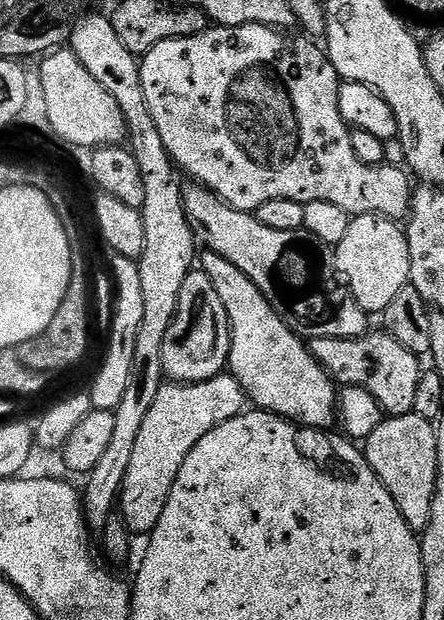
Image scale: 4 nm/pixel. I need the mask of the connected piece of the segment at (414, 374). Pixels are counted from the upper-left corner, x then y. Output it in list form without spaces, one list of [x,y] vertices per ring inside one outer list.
[[[385,330],[376,331],[364,334],[359,339],[316,339],[309,344],[309,348],[335,384],[359,387],[372,393],[372,397],[376,397],[387,412],[413,412],[416,389],[424,373],[423,360],[404,349],[404,345],[400,345],[400,341]]]

